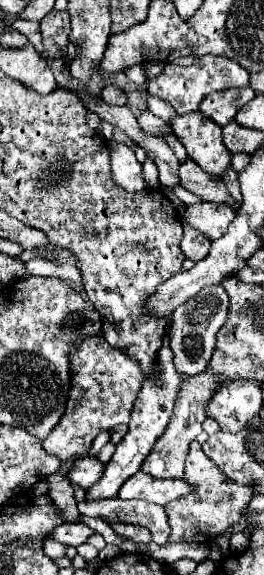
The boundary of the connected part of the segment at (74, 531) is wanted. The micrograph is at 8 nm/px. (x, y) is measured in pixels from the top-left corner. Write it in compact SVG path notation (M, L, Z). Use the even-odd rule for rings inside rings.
M62 523L60 527L56 527L54 531L50 531L50 535L46 535L44 539L54 539L64 543L66 547L78 547L82 543L86 543L86 539L92 535L94 531L84 525L84 523Z

